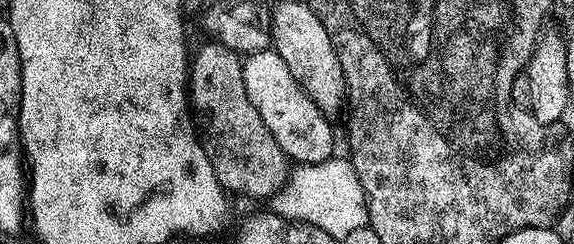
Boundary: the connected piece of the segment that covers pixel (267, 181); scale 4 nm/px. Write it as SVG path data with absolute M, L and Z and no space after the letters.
M216 41L207 43L193 51L188 75L188 106L198 141L223 190L231 195L243 194L246 198L273 199L287 183L286 154L280 144L276 144L272 132L268 132L264 120L260 120L260 112L256 112L252 100L248 100L243 59L235 50L224 48Z

